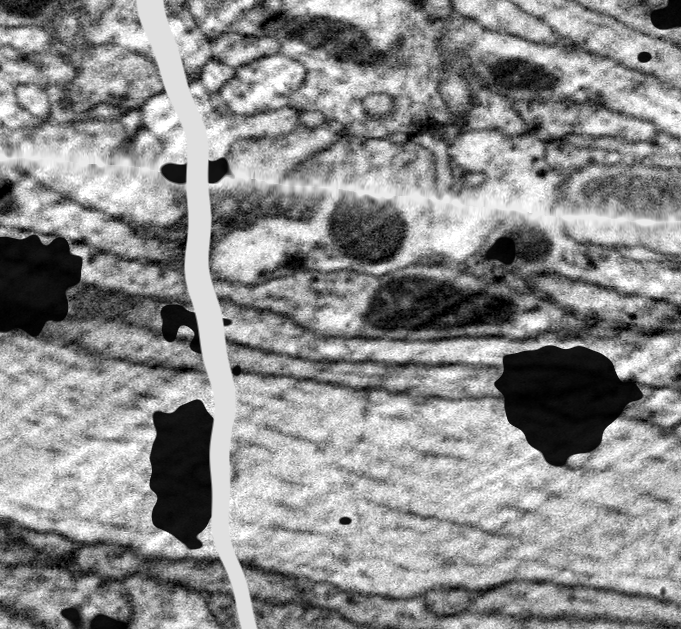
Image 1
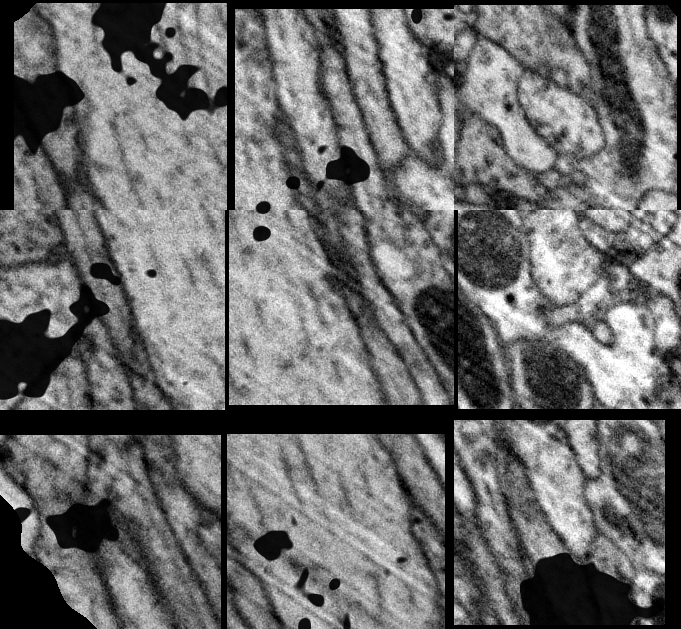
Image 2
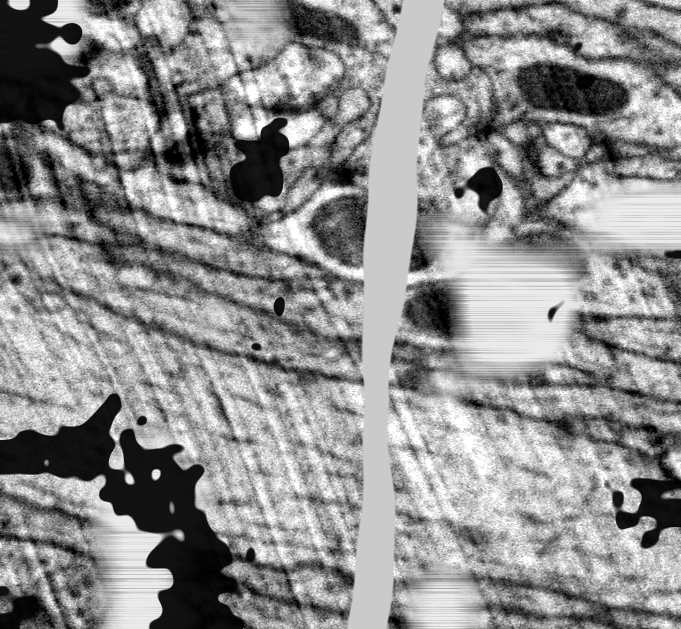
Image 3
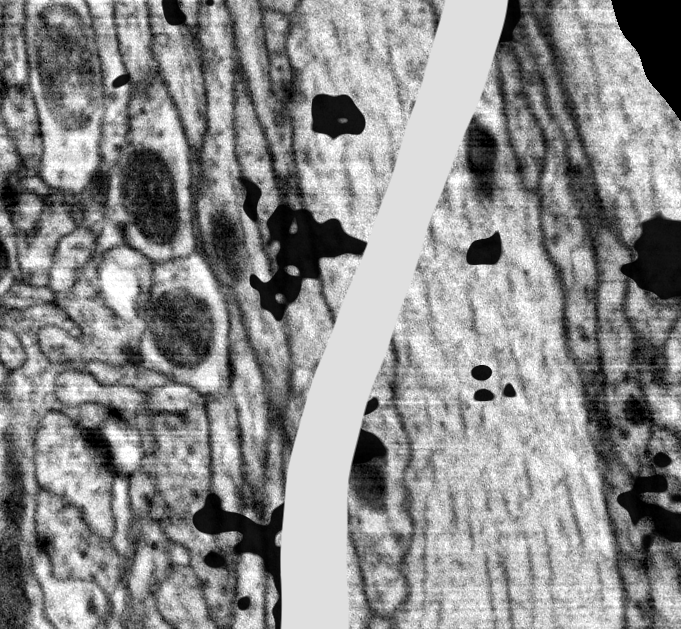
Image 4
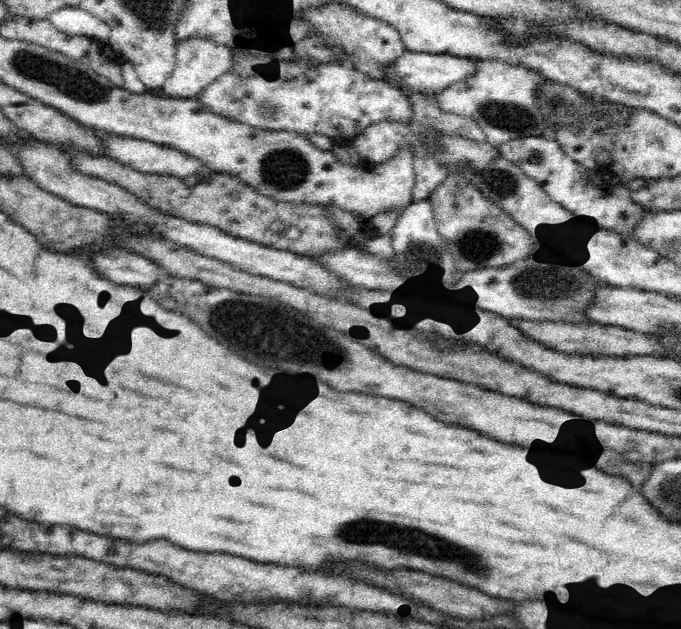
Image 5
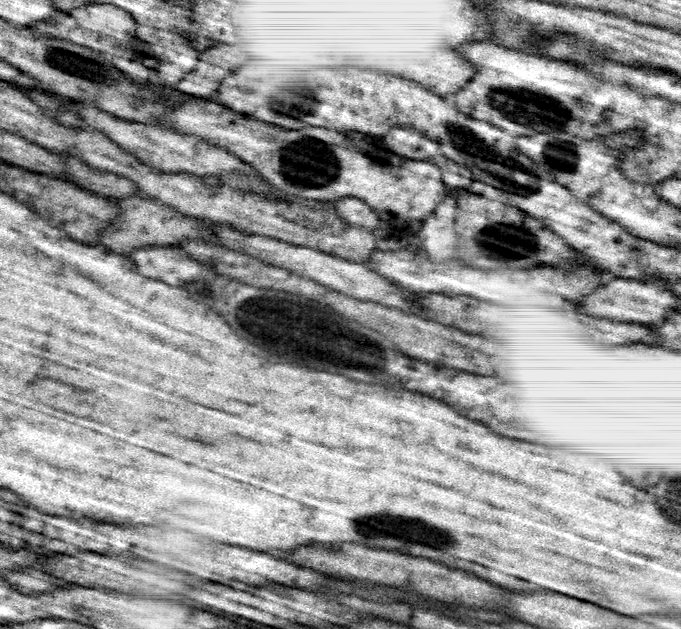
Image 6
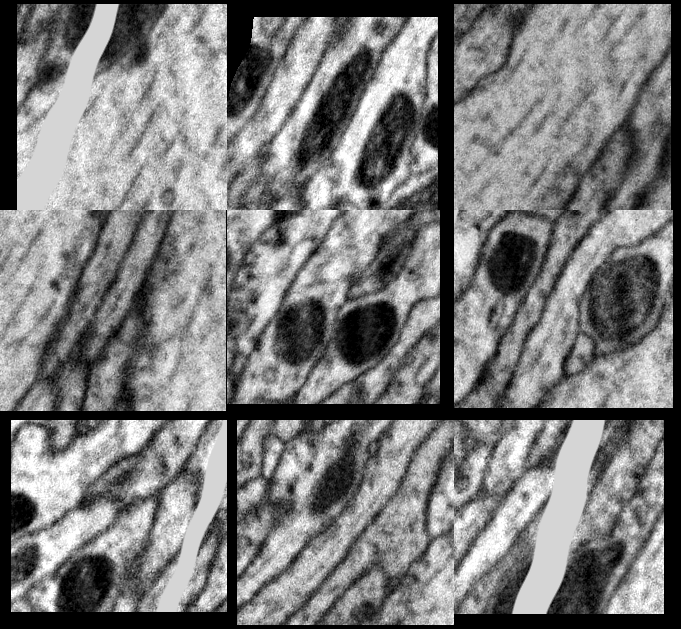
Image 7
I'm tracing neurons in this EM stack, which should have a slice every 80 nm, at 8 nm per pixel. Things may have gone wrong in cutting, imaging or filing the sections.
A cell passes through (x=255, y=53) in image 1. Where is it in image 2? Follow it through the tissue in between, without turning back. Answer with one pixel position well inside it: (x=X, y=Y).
(x=509, y=13)

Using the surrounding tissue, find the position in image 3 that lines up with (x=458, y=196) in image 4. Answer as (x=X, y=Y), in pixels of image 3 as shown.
(x=433, y=503)

